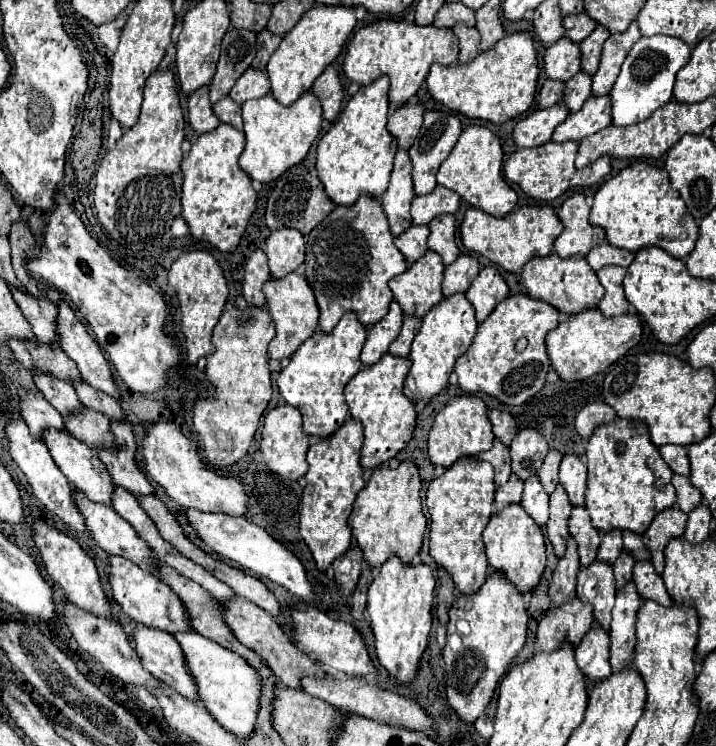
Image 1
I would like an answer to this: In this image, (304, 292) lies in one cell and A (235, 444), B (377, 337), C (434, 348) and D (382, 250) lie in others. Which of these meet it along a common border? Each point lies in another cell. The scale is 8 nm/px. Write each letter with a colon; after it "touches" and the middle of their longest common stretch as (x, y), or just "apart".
A: touches (275, 331)
B: apart
C: apart
D: touches (314, 297)

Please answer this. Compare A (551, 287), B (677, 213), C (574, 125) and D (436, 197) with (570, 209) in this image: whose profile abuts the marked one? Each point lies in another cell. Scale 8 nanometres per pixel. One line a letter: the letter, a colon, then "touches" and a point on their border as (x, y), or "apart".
A: touches (568, 257)
B: touches (596, 225)
C: apart
D: apart

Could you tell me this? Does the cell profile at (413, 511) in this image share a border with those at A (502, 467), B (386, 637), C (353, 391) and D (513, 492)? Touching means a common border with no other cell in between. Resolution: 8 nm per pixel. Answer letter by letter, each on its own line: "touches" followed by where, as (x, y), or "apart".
A: apart
B: touches (389, 559)
C: touches (379, 467)
D: apart

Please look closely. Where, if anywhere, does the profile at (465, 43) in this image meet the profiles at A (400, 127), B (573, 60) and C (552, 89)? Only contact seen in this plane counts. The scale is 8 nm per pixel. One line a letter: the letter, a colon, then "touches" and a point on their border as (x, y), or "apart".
A: apart
B: apart
C: apart

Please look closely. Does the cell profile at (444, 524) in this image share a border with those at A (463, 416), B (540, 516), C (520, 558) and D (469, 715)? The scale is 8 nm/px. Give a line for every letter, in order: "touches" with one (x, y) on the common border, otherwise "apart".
A: touches (460, 459)
B: apart
C: touches (484, 544)
D: touches (478, 590)

